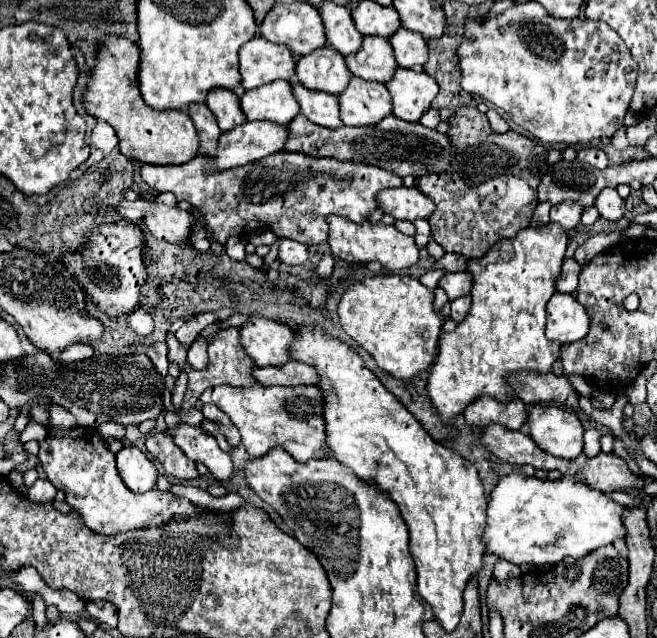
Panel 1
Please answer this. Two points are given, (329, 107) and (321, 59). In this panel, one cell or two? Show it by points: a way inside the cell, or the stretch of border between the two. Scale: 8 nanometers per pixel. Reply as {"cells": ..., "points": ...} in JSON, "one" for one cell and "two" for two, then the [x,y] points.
{"cells":"two","points":[[295,81],[301,83],[303,87],[313,87],[317,88],[319,91],[324,91],[325,93],[332,93],[333,95],[339,96]]}

